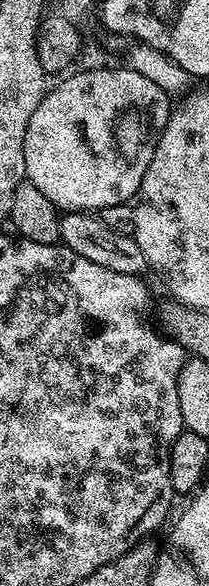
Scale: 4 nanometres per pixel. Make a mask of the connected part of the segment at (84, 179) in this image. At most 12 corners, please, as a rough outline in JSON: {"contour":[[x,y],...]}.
{"contour":[[123,65],[67,74],[24,133],[63,212],[130,203],[171,96]]}

